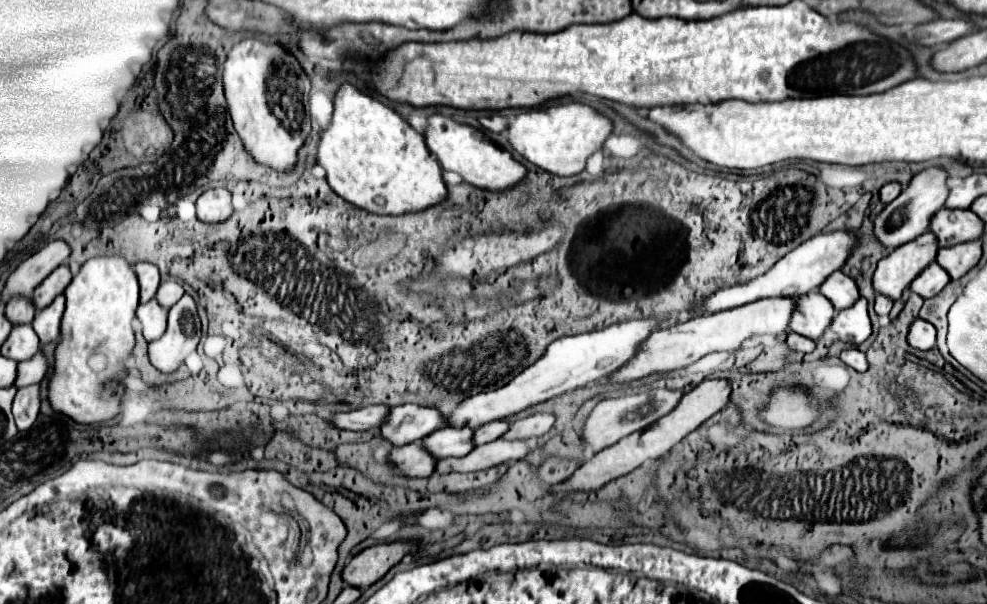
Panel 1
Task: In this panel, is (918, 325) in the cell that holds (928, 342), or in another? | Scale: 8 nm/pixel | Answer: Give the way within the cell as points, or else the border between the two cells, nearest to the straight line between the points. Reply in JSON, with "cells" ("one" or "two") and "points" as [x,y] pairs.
{"cells":"one","points":[[925,340]]}

